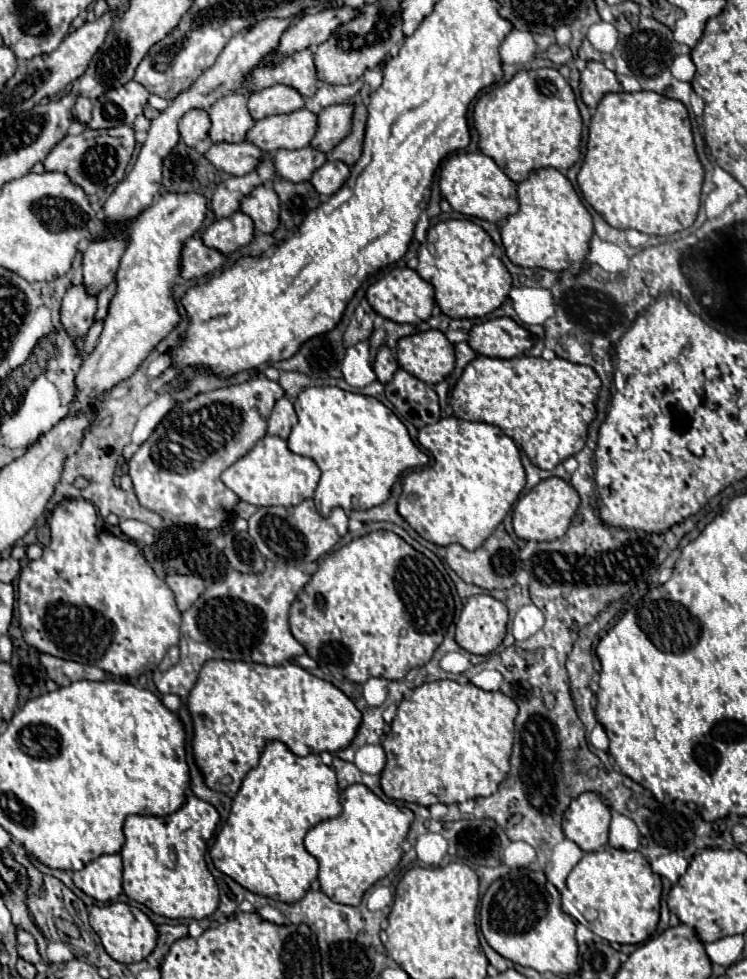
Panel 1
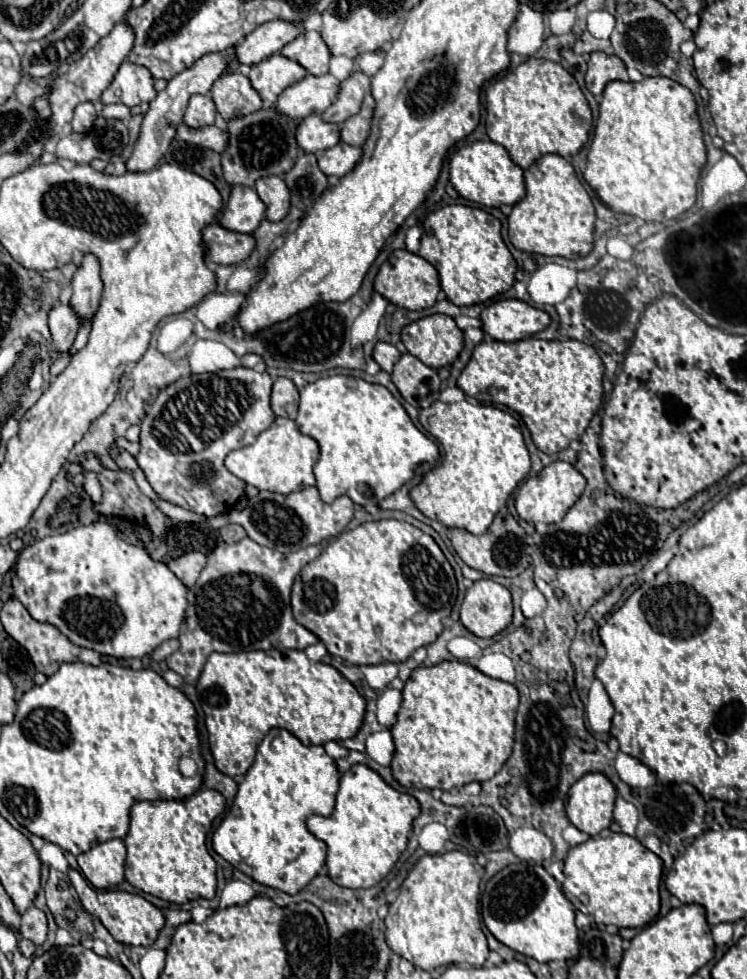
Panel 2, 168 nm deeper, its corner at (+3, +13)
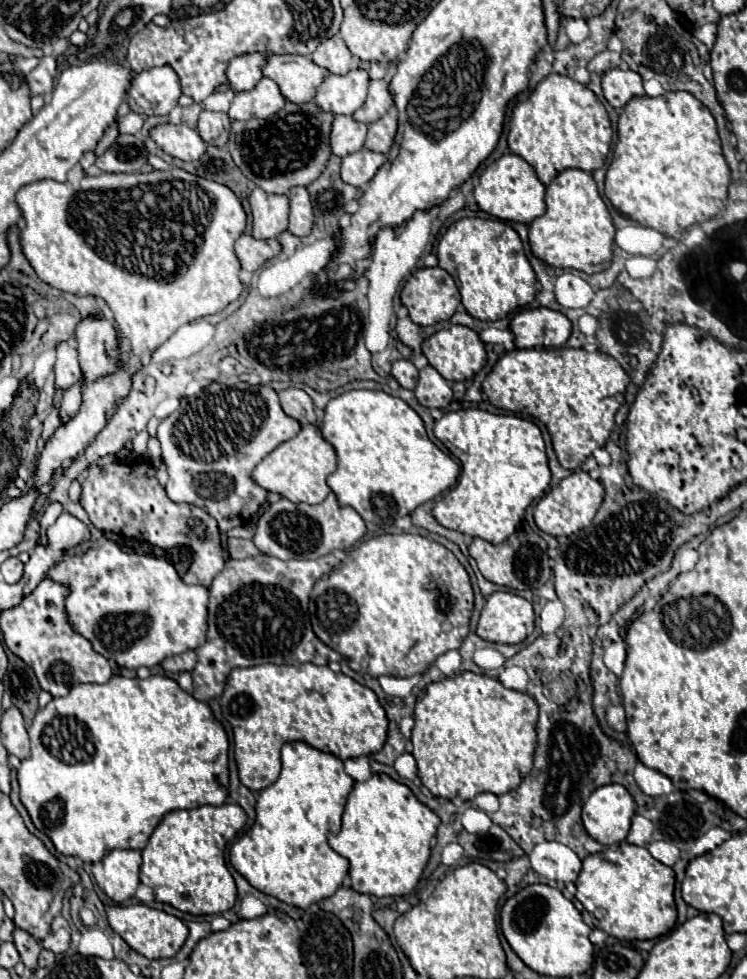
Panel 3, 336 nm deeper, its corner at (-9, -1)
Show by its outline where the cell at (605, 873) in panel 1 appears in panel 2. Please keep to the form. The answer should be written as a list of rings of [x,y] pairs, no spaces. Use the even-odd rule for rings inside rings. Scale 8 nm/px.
[[[605,832],[601,834],[603,838],[589,838],[587,842],[571,848],[564,859],[565,882],[563,892],[567,899],[574,899],[574,904],[578,901],[584,907],[584,913],[593,916],[597,924],[613,924],[617,928],[643,928],[659,916],[661,870],[663,862],[657,854],[647,850],[637,838],[627,836],[627,834],[615,834],[615,832]]]

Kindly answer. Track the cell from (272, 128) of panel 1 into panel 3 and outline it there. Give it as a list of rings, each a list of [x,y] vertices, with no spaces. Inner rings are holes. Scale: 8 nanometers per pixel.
[[[355,68],[345,76],[329,74],[315,94],[315,102],[321,110],[333,114],[353,114],[365,102],[369,86],[369,72]]]

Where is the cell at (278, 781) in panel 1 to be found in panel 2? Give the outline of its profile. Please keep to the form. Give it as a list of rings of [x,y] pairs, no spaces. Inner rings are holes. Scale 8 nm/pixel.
[[[273,728],[257,748],[253,766],[239,782],[229,816],[223,818],[213,834],[213,850],[255,882],[277,888],[287,894],[297,894],[307,886],[325,864],[325,842],[317,840],[305,826],[311,814],[330,816],[339,790],[339,772],[335,760],[327,756],[323,746],[303,746],[291,732]]]

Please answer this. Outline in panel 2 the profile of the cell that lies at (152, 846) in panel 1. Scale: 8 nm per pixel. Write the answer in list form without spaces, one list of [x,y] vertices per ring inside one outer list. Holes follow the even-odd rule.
[[[203,788],[183,800],[137,802],[131,808],[129,832],[123,838],[127,848],[125,880],[173,904],[185,904],[197,898],[213,898],[217,890],[215,860],[205,848],[211,823],[225,808],[225,798],[209,788]]]

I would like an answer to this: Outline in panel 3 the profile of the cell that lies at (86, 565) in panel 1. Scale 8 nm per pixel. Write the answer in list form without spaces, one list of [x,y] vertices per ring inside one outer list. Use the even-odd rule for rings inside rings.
[[[107,540],[105,546],[97,550],[89,550],[83,556],[71,556],[59,562],[47,572],[47,578],[71,588],[65,602],[71,626],[83,634],[99,654],[115,660],[123,668],[151,668],[161,664],[167,656],[195,650],[205,644],[209,590],[205,586],[187,586],[179,578],[177,570],[163,558],[127,554],[115,542]]]

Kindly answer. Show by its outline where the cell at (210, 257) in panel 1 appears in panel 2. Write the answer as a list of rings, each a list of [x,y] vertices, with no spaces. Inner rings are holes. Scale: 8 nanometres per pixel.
[[[217,222],[205,226],[203,242],[205,242],[205,260],[215,264],[239,264],[255,248],[255,240],[251,234],[225,230]]]

